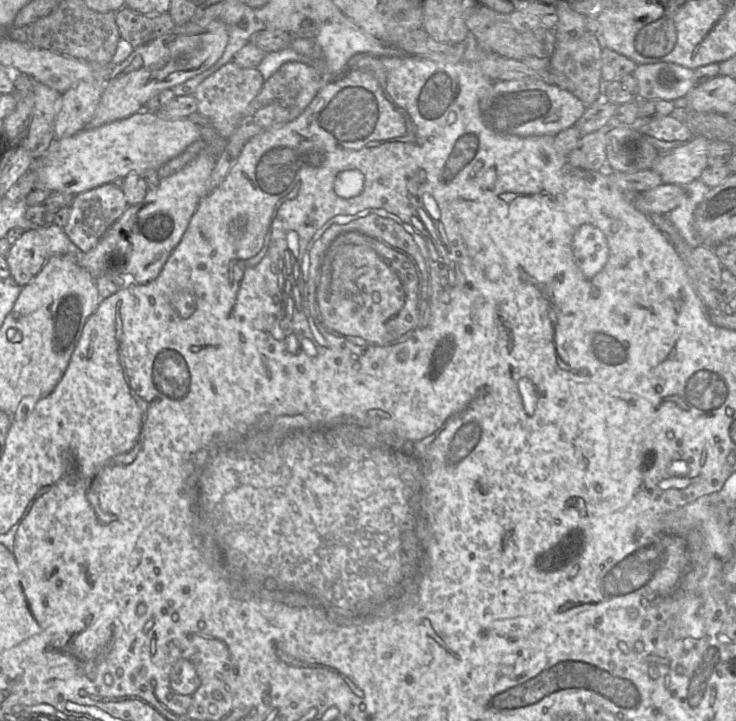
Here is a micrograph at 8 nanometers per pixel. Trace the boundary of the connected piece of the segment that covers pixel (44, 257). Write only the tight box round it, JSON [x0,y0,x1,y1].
[6,230,49,287]

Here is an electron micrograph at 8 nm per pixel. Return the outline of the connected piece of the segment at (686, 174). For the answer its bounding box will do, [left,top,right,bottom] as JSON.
[650,136,711,186]

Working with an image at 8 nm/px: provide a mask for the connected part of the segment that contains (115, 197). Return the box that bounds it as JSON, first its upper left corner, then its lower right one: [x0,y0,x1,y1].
[64,183,129,253]

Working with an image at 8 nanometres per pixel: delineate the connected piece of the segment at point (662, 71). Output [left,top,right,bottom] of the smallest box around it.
[631,62,695,101]

